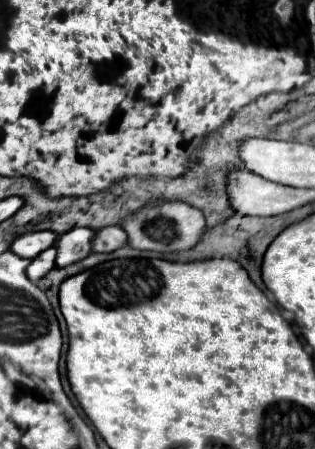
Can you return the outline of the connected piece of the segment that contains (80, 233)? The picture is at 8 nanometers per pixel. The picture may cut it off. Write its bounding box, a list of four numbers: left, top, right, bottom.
[55,229,93,267]

